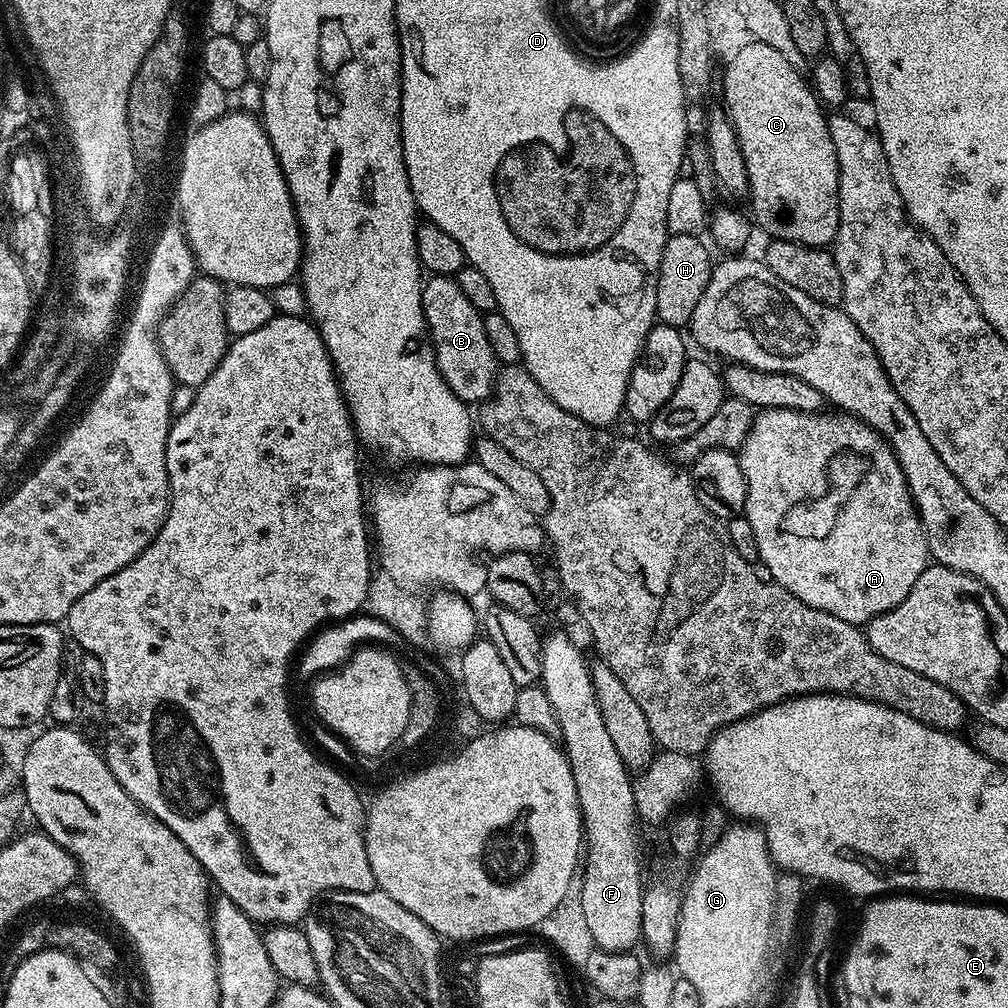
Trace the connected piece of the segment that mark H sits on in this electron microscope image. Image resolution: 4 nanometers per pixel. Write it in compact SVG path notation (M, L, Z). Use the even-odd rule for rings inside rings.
M670 234L664 244L655 296L657 319L663 324L682 328L691 323L694 308L698 306L714 267L714 260L708 252L709 245L702 241L700 236Z

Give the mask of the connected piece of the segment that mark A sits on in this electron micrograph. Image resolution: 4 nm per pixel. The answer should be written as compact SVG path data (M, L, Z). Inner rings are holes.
M765 408L755 413L752 428L740 445L738 455L742 474L746 478L746 502L742 515L750 522L754 538L758 541L759 563L764 564L763 571L776 583L790 590L794 598L806 602L806 606L814 610L826 610L826 614L834 614L834 618L842 618L842 622L864 626L874 617L894 610L902 598L910 594L914 582L918 582L918 574L922 574L922 570L926 570L930 563L926 534L894 450L869 424L857 420L855 416L833 414L828 410L799 412L786 408Z

